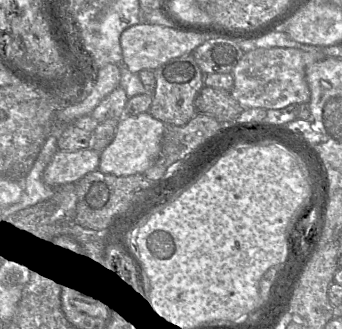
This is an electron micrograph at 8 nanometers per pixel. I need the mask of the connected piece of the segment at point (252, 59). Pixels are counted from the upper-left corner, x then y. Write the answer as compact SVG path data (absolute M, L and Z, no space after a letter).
M257 48L244 53L232 70L233 98L243 107L283 109L290 104L309 103L311 93L306 80L306 68L326 59L322 51L303 51L298 48Z

